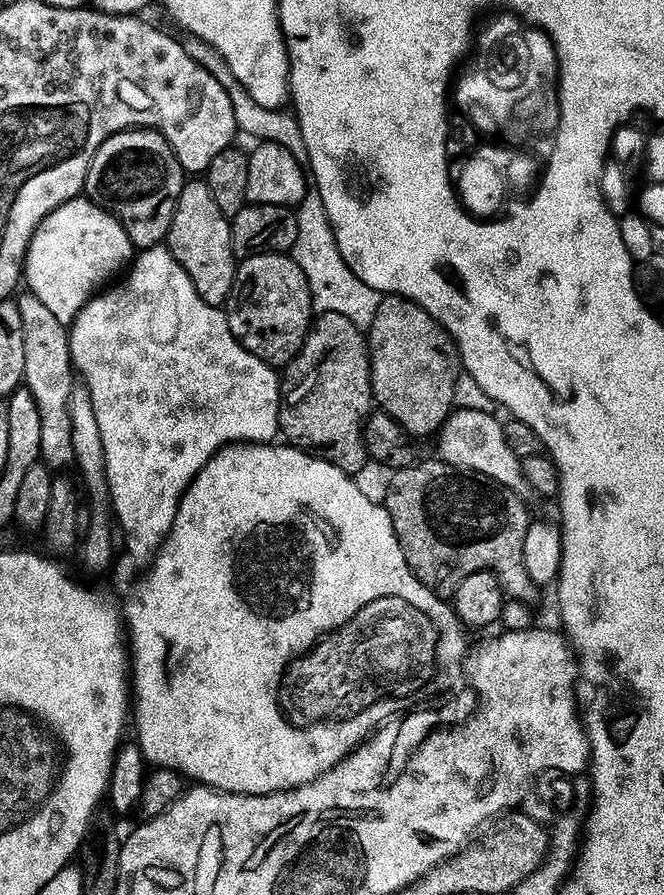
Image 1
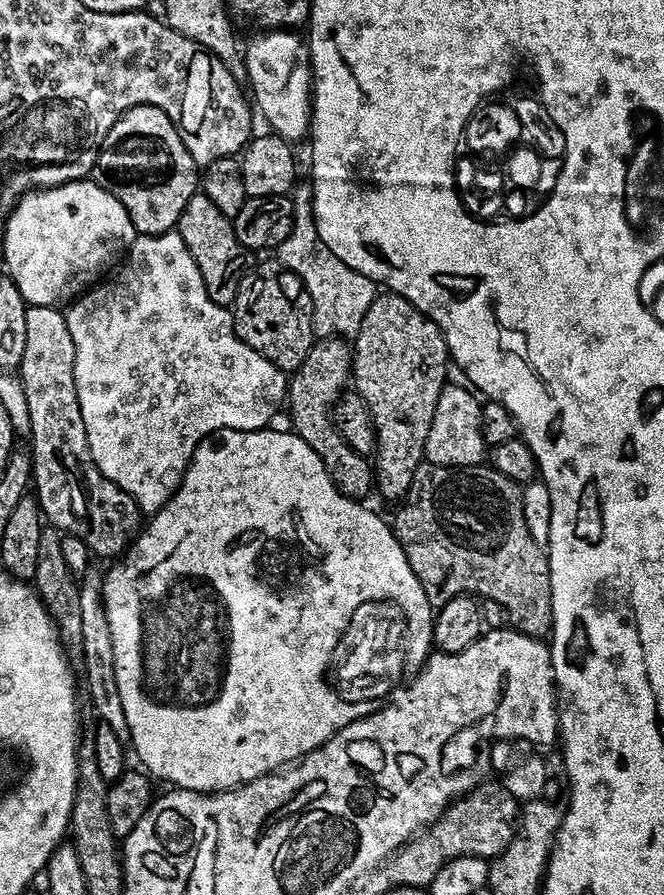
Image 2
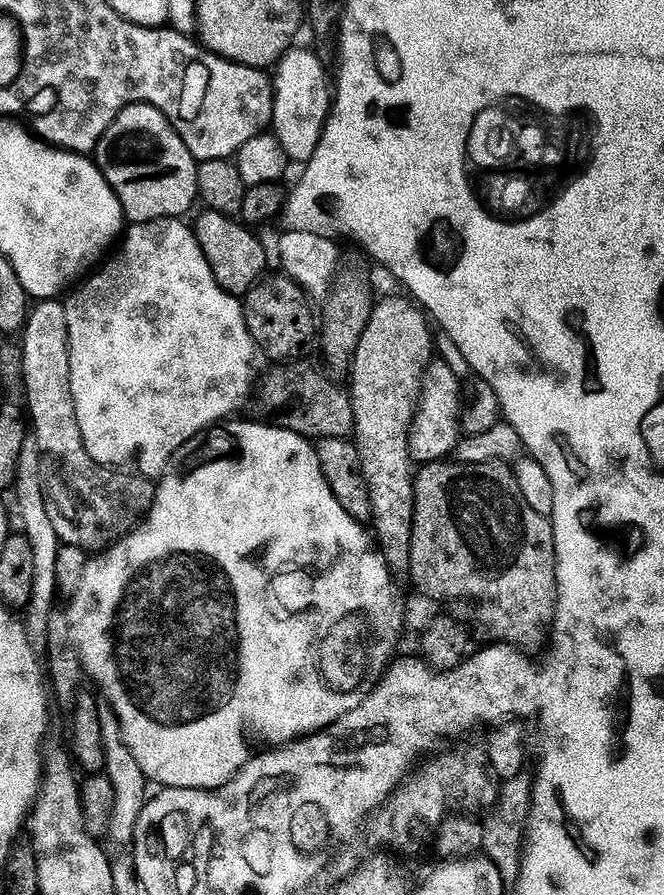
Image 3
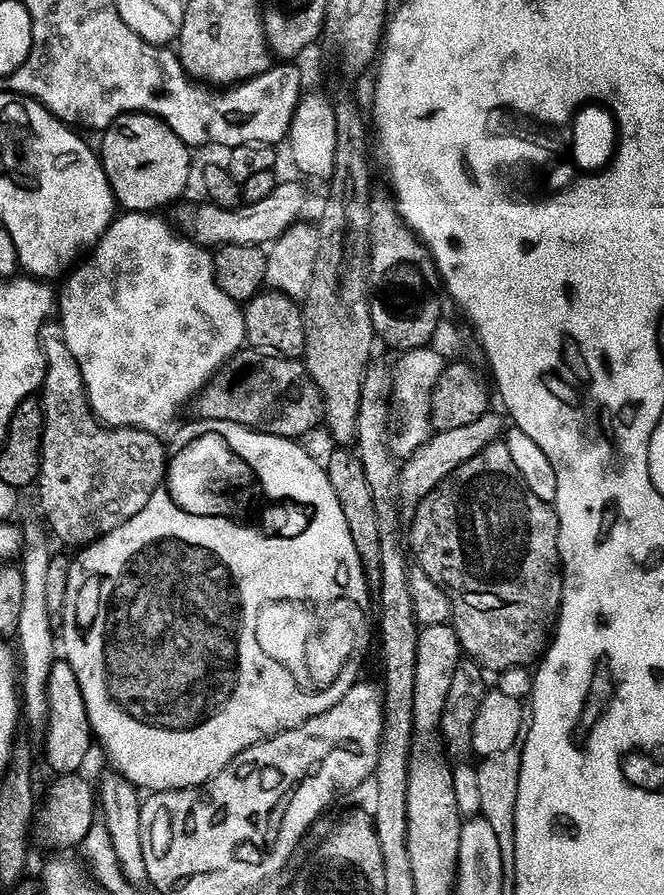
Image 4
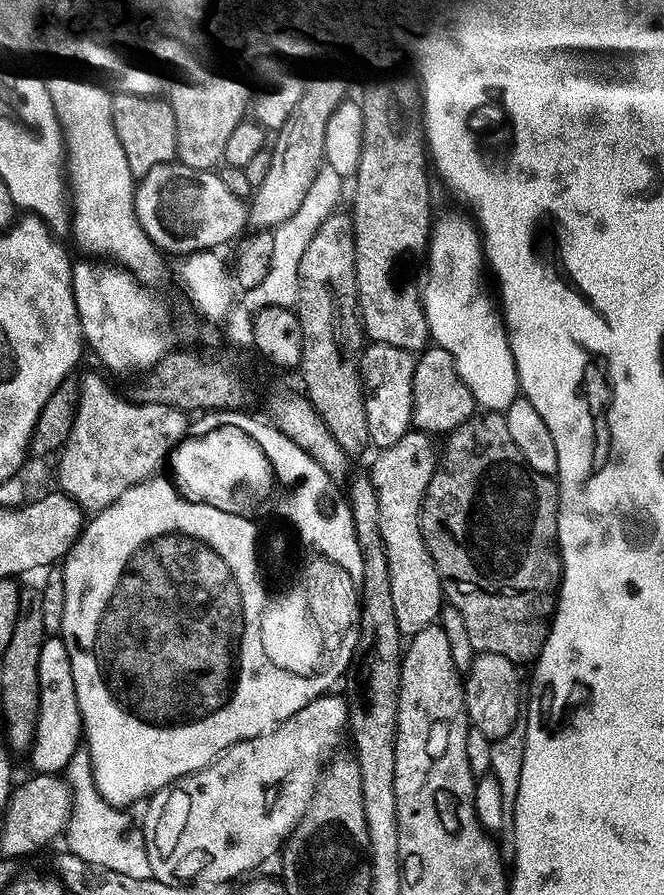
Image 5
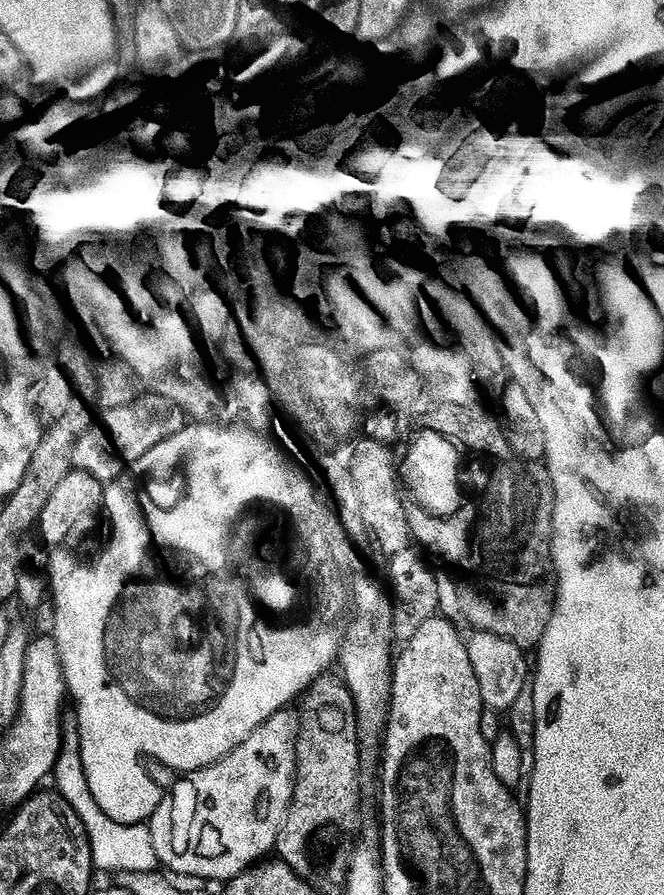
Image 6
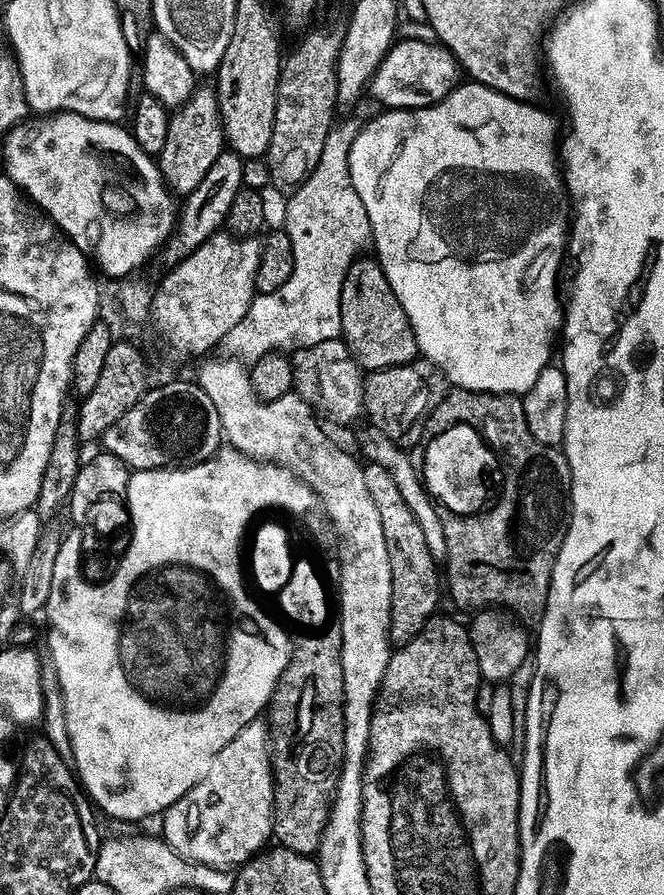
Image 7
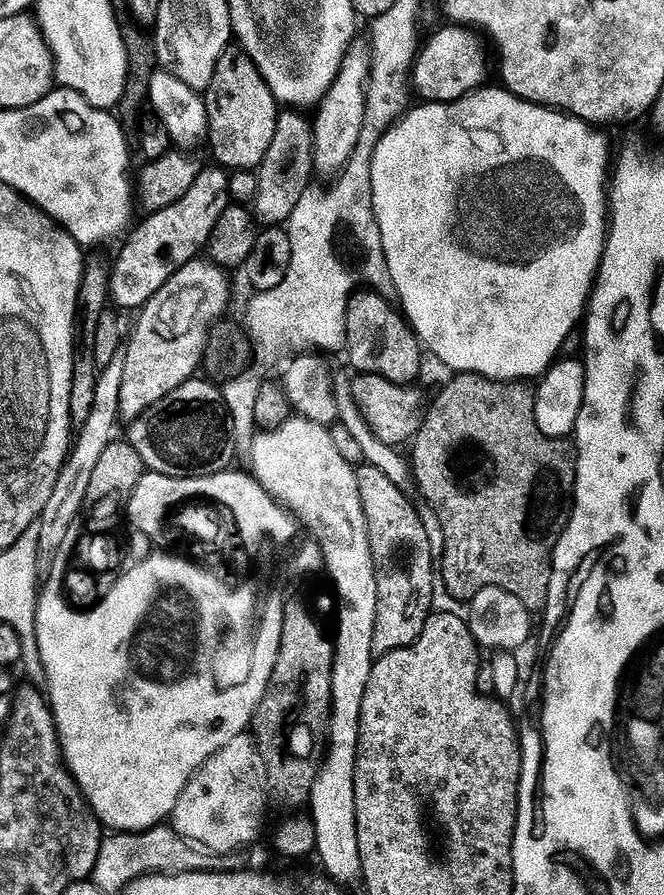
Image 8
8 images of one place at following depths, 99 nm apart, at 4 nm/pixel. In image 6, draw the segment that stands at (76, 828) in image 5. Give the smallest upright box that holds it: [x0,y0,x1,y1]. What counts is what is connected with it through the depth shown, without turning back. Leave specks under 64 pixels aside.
[50,706,159,872]

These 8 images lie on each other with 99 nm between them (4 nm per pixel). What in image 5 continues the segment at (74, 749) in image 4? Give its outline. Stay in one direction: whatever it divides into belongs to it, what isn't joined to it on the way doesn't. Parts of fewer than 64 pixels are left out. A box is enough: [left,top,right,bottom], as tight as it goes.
[30,636,82,774]

